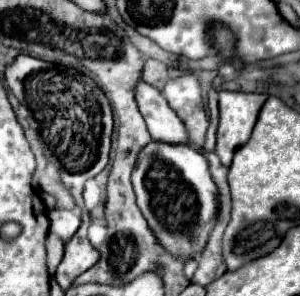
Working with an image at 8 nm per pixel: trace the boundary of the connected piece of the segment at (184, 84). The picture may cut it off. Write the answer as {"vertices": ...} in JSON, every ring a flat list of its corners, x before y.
{"vertices":[[193,73,171,79,165,85,163,95,165,95,167,103,171,105,171,109,175,113,179,113,181,121,185,123,191,145,201,151,203,143,205,143,207,127,209,127,209,117,207,117,205,107,203,107,199,79]]}

